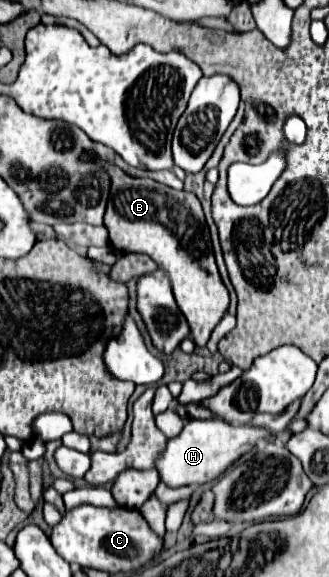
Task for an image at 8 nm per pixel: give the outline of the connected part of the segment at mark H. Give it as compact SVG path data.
M188 419L182 433L168 441L168 447L156 459L156 469L160 471L160 479L170 487L182 485L204 485L208 481L218 479L232 463L236 463L242 455L250 453L258 441L268 439L272 433L264 431L264 427L256 425L228 425L220 419Z

